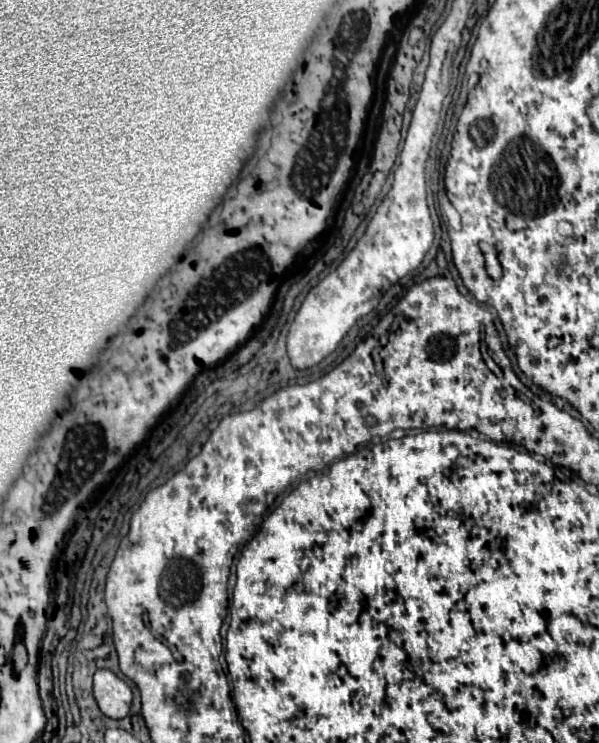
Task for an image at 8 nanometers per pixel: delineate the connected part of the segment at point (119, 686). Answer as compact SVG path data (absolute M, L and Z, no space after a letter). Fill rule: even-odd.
M102 668L94 674L94 698L108 718L124 718L130 712L132 690L114 672Z

